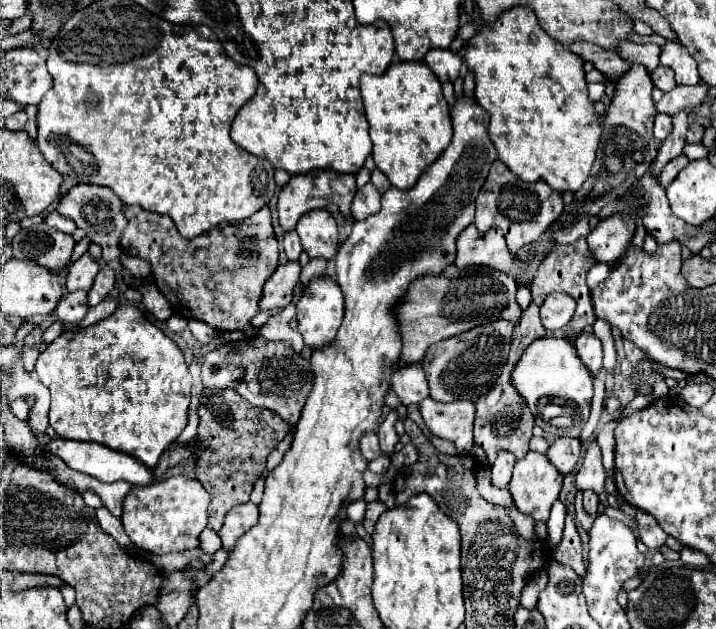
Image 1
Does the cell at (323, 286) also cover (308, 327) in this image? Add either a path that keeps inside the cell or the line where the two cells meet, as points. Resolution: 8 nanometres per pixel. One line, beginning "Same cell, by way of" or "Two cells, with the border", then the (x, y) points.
Same cell, by way of (330, 299)

